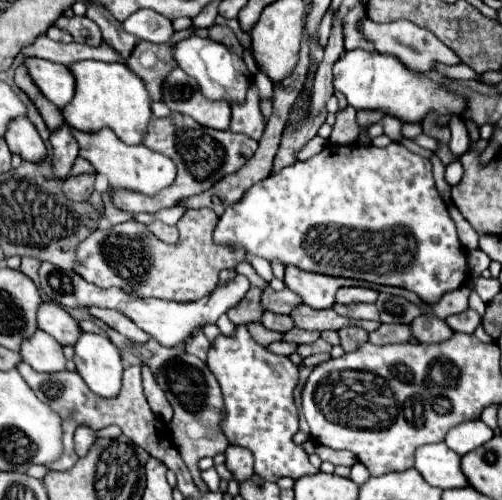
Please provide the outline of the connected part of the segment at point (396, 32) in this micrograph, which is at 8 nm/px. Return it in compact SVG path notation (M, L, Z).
M366 16L361 20L359 30L375 44L377 52L397 56L407 68L417 70L417 72L429 72L429 70L435 68L435 64L455 66L455 64L461 62L459 56L455 56L455 52L451 52L441 40L437 40L437 36L433 36L425 28L419 28L419 26L411 24L409 20L399 20L399 22L391 22L391 24L378 24L369 20Z

